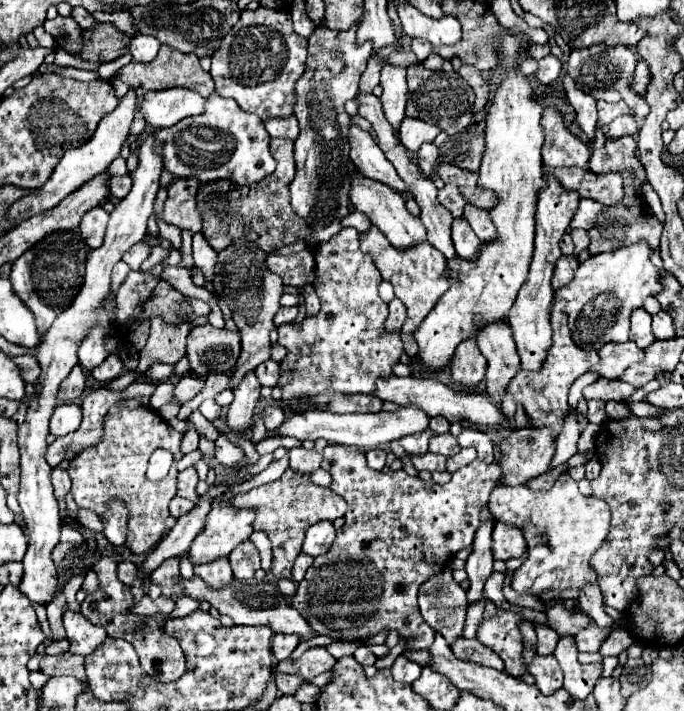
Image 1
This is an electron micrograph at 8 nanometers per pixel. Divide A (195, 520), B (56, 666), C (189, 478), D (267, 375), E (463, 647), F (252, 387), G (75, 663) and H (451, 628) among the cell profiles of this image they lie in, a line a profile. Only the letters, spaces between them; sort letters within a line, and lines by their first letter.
A
B G
C
D
E
F
H

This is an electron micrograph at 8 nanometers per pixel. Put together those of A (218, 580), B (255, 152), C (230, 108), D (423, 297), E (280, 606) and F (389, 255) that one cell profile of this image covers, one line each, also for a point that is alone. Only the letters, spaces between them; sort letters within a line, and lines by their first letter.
A
B C
D F
E

